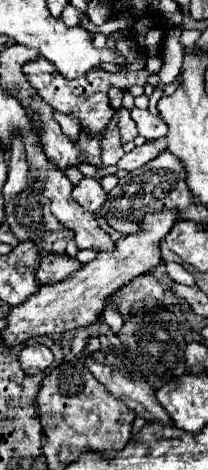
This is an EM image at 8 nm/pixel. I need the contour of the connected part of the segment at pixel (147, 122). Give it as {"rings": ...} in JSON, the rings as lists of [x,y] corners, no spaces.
{"rings":[[[132,109],[132,121],[138,127],[138,133],[146,139],[160,139],[166,135],[166,123],[160,117],[154,117],[148,109]]]}

